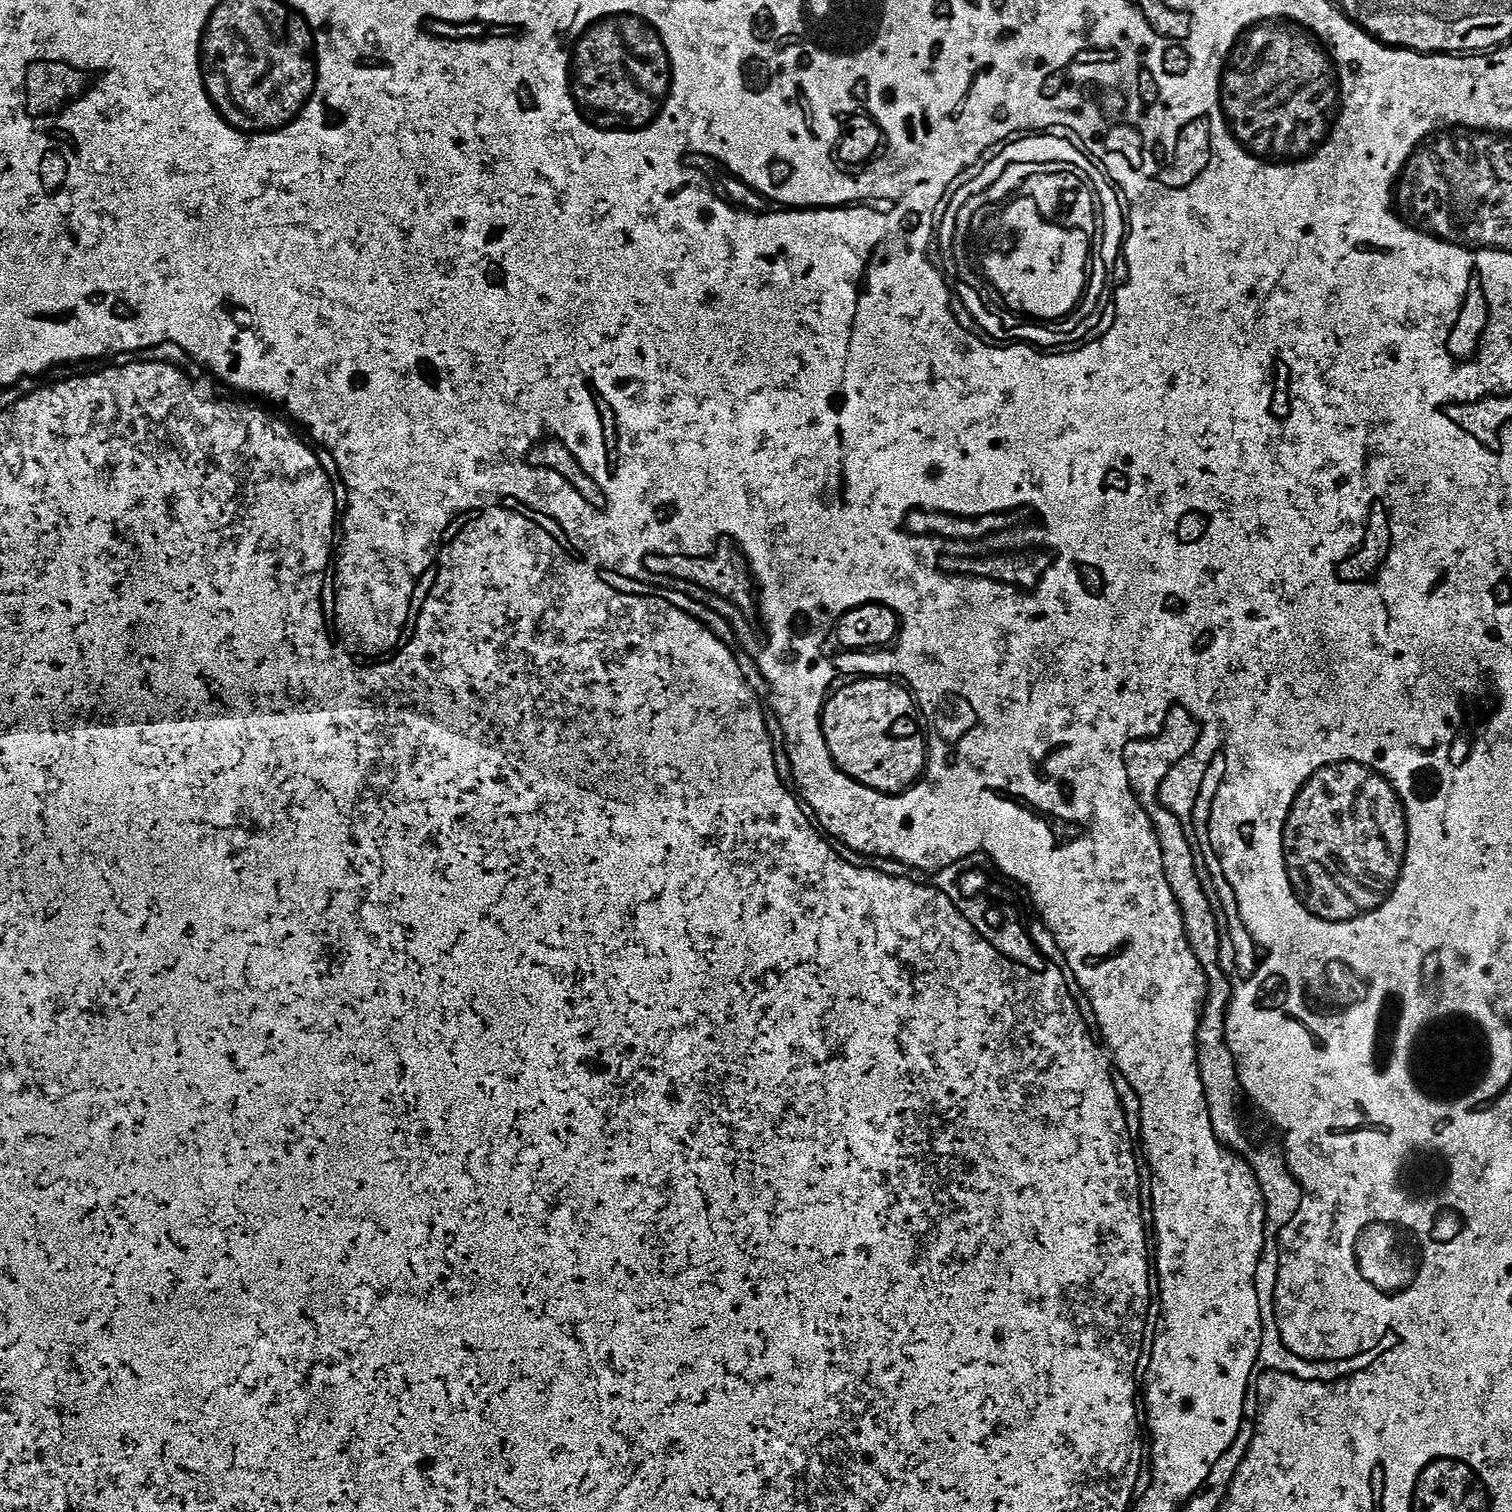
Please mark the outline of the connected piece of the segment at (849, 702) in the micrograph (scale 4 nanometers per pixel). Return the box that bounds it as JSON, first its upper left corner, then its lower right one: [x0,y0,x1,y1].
[816,648,936,800]

